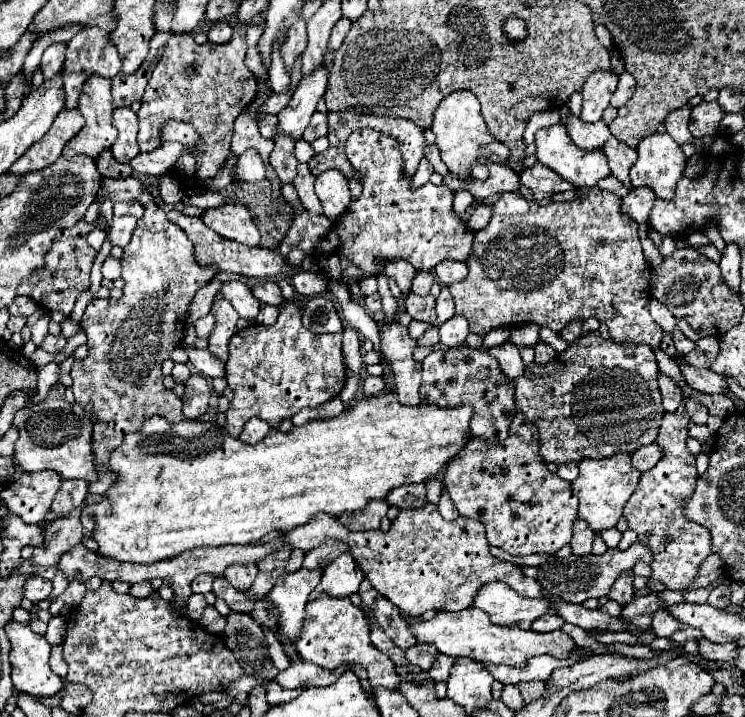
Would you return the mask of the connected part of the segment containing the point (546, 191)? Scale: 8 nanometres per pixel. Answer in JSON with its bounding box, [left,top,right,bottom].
[521,162,573,201]

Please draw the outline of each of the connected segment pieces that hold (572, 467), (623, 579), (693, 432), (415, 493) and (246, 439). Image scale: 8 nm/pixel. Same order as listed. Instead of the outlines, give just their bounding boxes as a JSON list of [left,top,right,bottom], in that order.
[[557,463,579,481],[609,571,635,605],[689,423,711,441],[385,483,427,509],[239,417,269,443]]

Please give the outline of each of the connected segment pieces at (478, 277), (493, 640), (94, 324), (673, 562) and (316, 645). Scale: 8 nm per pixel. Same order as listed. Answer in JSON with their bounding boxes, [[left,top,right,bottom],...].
[[449,187,663,347],[407,607,573,667],[71,175,217,495],[623,403,711,591],[295,595,401,691]]

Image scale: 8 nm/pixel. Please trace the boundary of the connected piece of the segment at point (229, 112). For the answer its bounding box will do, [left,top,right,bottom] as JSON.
[137,29,257,189]

